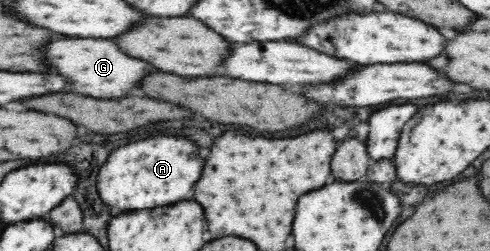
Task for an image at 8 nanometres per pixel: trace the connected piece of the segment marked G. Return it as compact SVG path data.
M60 39L50 43L48 55L56 71L70 77L76 83L74 89L90 97L124 99L142 87L144 79L154 73L154 67L150 63L130 57L112 39Z

